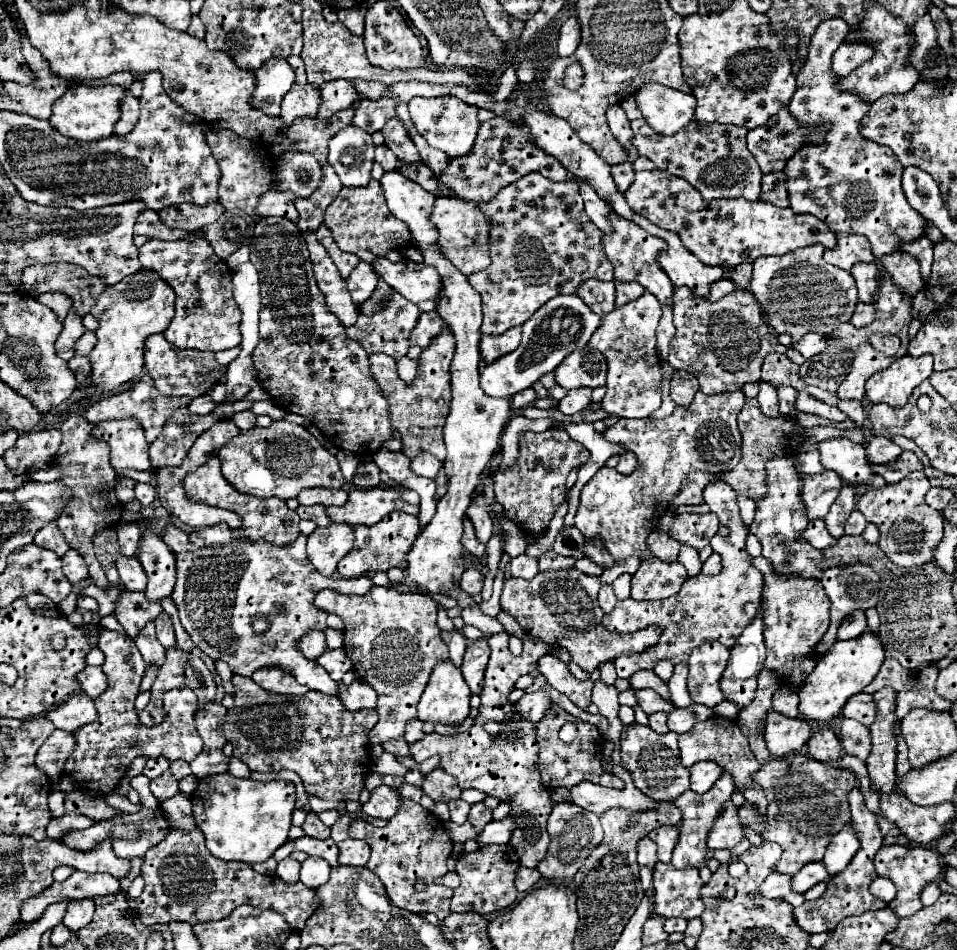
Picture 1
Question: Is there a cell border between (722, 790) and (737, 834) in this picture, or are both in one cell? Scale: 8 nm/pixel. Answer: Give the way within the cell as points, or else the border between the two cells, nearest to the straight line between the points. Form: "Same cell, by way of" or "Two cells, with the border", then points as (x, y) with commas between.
Two cells, with the border (710, 850), (706, 842), (709, 831), (717, 820), (719, 813), (721, 813), (723, 805), (728, 800), (731, 800)

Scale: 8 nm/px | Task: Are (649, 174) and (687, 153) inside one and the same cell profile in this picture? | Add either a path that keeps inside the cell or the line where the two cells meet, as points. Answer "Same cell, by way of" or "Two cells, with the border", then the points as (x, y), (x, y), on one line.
Two cells, with the border (639, 156), (653, 161), (664, 172), (670, 173), (675, 177), (681, 177), (681, 179), (686, 179), (701, 193), (703, 199), (707, 201), (716, 200)

